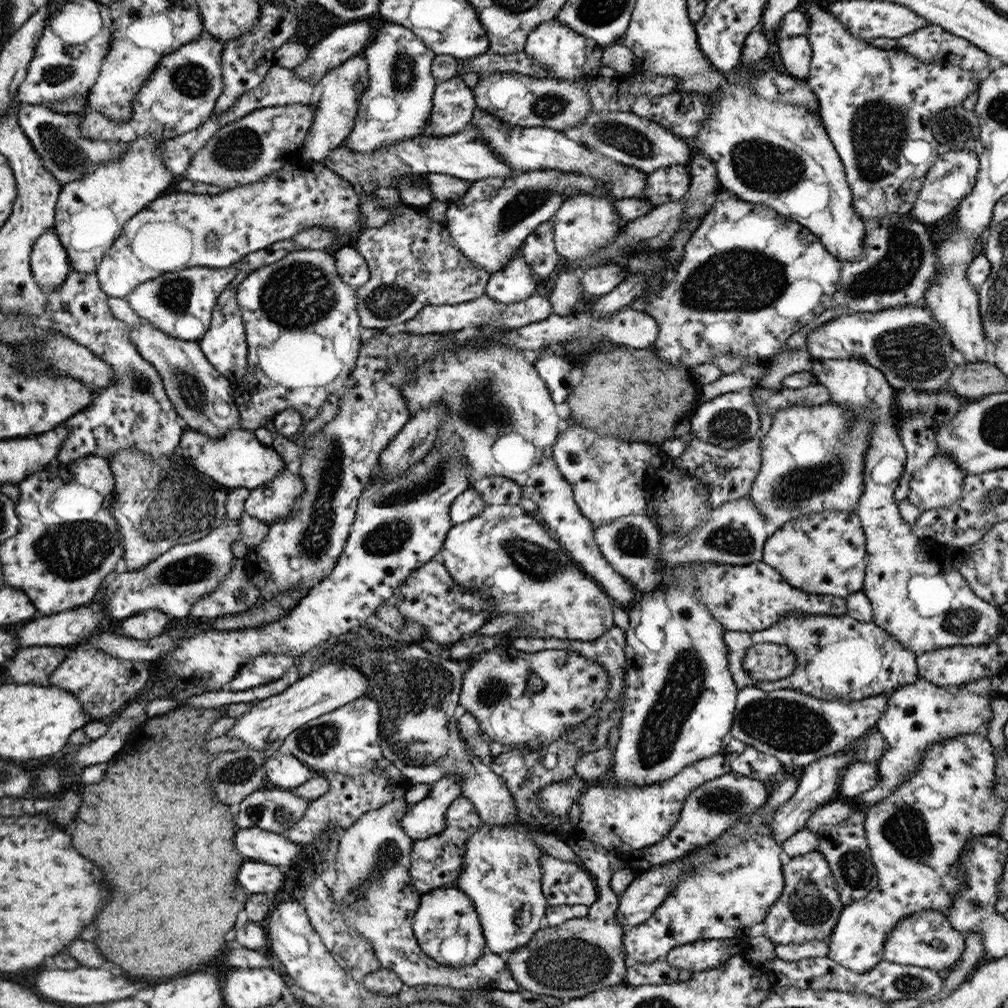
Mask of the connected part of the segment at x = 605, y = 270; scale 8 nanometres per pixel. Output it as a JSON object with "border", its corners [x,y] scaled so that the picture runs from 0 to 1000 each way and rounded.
{"border":[[[585,265],[575,270],[575,282],[581,293],[601,294],[616,281],[621,281],[623,274],[619,266],[611,265]]]}

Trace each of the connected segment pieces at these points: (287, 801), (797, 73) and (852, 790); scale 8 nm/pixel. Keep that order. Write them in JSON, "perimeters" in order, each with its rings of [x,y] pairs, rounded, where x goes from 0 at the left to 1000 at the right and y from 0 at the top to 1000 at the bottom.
{"perimeters":[[[[259,782],[245,790],[232,802],[238,822],[255,819],[260,823],[280,827],[298,813],[309,799],[289,783]]],[[[800,36],[777,37],[772,44],[772,52],[780,69],[788,76],[800,78],[803,75],[803,65],[806,49]]],[[[849,755],[833,771],[831,786],[837,791],[848,791],[863,785],[871,776],[869,756]]]]}

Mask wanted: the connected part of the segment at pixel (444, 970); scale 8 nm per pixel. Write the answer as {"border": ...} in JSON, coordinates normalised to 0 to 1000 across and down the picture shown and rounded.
{"border":[[[399,790],[362,806],[353,816],[340,822],[336,847],[330,856],[333,874],[326,883],[330,895],[339,901],[342,916],[368,934],[375,954],[393,964],[402,979],[433,977],[473,984],[490,981],[512,984],[515,973],[490,943],[482,943],[468,958],[449,960],[433,954],[417,939],[410,922],[411,909],[419,895],[407,866],[411,833],[399,820],[399,812],[405,804],[407,800]]]}

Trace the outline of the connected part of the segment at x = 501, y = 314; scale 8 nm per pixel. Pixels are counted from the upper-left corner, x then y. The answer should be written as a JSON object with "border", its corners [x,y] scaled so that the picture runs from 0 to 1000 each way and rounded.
{"border":[[[481,291],[479,295],[471,299],[458,302],[423,304],[414,314],[399,321],[398,325],[407,331],[427,331],[428,329],[437,330],[446,327],[464,329],[479,321],[502,324],[506,327],[529,319],[536,319],[548,312],[547,301],[542,296],[536,296],[536,294],[528,294],[526,297],[508,302],[498,302],[488,299]]]}

